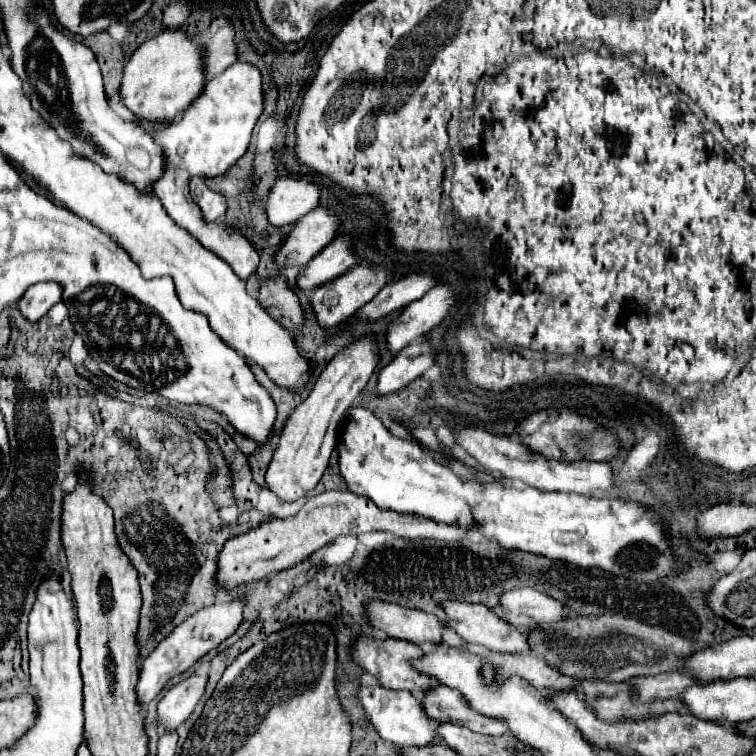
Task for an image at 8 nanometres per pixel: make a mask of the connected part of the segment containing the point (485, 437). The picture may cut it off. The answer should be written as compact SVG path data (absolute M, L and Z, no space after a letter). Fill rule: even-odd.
M462 428L456 432L456 442L478 460L486 470L498 470L506 480L520 480L544 492L576 492L590 494L594 490L608 492L612 488L612 468L606 462L552 462L542 458L542 454L532 452L524 444L516 444L512 438L496 436L480 428Z

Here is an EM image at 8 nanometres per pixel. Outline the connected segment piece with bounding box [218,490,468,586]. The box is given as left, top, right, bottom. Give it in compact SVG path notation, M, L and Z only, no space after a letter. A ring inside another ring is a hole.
M324 492L314 498L308 498L300 514L278 520L266 520L254 530L230 538L218 558L218 578L222 578L222 586L240 586L256 582L258 578L270 576L278 570L286 570L304 558L308 558L318 548L330 544L336 536L360 536L366 532L390 532L402 538L438 538L438 540L454 540L466 538L468 530L462 526L428 522L428 518L418 518L414 514L398 514L394 510L378 508L370 498L358 496L352 492Z

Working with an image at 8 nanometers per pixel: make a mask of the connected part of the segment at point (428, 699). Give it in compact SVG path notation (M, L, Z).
M438 686L434 690L426 690L420 696L422 708L428 714L428 718L436 722L450 722L464 726L472 732L486 734L486 736L502 736L506 734L506 726L502 722L494 722L494 718L482 718L482 714L474 714L460 698L454 694L454 690L446 686Z

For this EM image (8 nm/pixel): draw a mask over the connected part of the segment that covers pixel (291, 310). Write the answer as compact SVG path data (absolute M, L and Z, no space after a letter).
M276 276L272 280L266 280L262 282L260 286L260 302L268 302L270 306L276 306L280 308L280 312L292 320L294 324L300 324L304 322L302 318L302 308L298 304L298 298L296 294L288 288L286 280L282 276Z

